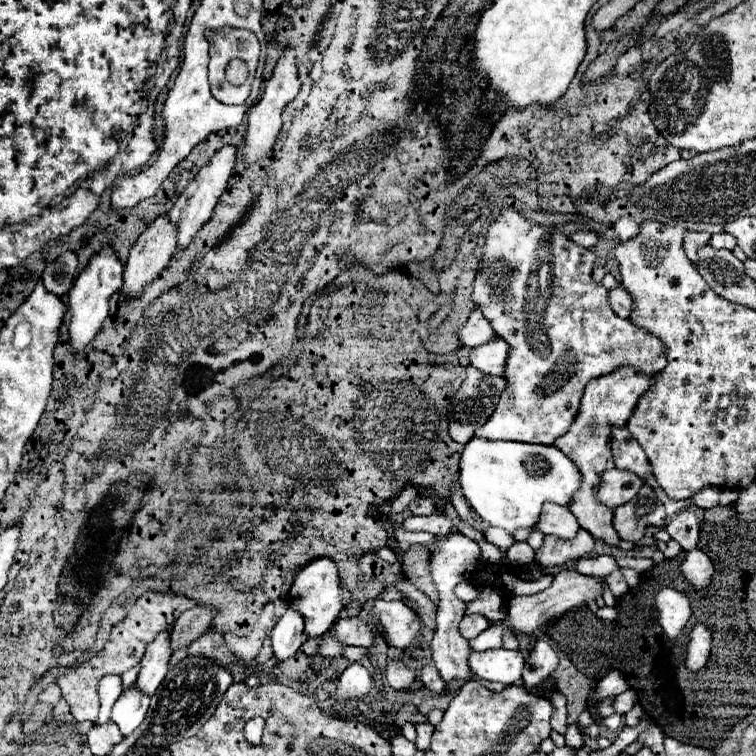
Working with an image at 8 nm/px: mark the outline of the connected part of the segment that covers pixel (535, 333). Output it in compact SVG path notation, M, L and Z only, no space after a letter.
M511 206L509 208L503 208L499 212L499 216L493 220L493 224L487 228L487 236L485 236L485 244L483 244L483 254L481 254L481 262L479 262L479 270L477 270L477 276L475 276L475 282L473 282L473 302L477 308L481 308L483 316L489 320L493 332L503 338L507 344L509 344L509 354L507 354L507 364L505 364L505 380L507 380L507 388L503 390L501 394L501 400L495 408L495 412L491 414L491 418L487 420L487 424L483 424L475 434L477 436L485 436L489 440L515 440L515 442L527 442L527 444L553 444L553 440L557 436L563 436L569 428L569 422L573 420L573 414L579 410L579 402L581 402L581 396L583 396L583 388L589 380L597 378L597 376L603 376L607 372L613 372L621 366L635 366L639 370L645 370L645 372L661 372L665 366L667 366L667 348L665 344L653 336L651 332L631 324L629 320L623 320L619 318L609 302L607 302L607 296L609 296L609 290L601 284L601 282L595 282L593 280L593 264L595 264L595 254L583 246L577 246L575 242L571 242L563 232L559 232L557 228L553 226L539 226L539 224L533 224L531 220L527 220L523 214L519 214L517 210L513 210Z

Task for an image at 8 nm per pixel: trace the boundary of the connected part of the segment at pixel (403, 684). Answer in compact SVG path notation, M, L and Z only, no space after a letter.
M389 660L385 666L385 678L395 690L405 690L415 680L415 674L401 662L401 660Z

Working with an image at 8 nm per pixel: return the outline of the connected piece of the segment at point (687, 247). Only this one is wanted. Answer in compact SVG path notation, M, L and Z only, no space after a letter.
M685 232L685 238L683 238L683 250L687 254L687 258L691 262L697 260L697 248L701 244L707 244L709 242L709 232Z

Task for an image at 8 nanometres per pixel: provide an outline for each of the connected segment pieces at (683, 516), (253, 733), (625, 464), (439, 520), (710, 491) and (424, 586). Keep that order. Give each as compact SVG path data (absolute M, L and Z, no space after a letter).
M683 510L679 512L667 526L667 534L681 544L685 552L691 552L697 548L697 538L699 538L699 520L693 514L693 510Z
M257 716L257 718L251 718L247 724L245 724L245 738L249 740L249 744L259 744L261 736L263 736L263 720Z
M613 428L611 448L613 448L613 456L615 456L615 466L631 470L641 478L647 478L647 474L651 474L651 464L645 456L643 448L637 444L637 440L631 436L629 430Z
M433 512L429 516L409 516L403 524L409 530L427 530L435 536L447 536L453 526L451 518L445 512Z
M703 488L697 496L693 496L693 502L699 508L713 508L719 502L719 490L717 488Z
M409 546L403 552L403 560L401 560L401 570L403 576L417 588L421 590L429 600L433 600L437 604L437 590L433 588L433 580L429 576L429 552L425 552L425 548L417 546Z

